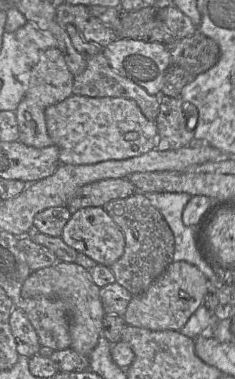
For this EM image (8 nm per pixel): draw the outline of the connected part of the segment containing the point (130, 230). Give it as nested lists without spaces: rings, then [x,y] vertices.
[[[143,192],[112,200],[104,209],[125,236],[124,253],[110,268],[117,283],[132,295],[139,295],[145,292],[173,261],[174,235],[162,214]]]

